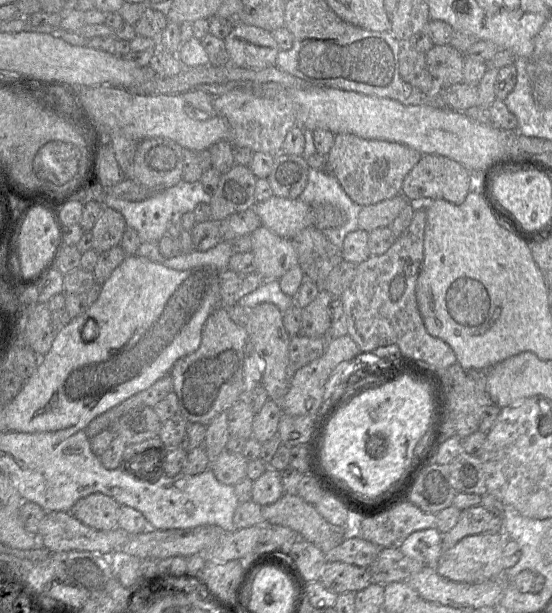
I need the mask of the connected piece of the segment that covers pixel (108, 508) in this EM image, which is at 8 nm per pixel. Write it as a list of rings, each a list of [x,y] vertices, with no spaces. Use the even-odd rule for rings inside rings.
[[[92,493],[79,499],[69,512],[86,526],[108,531],[118,527],[119,507],[113,498]]]

